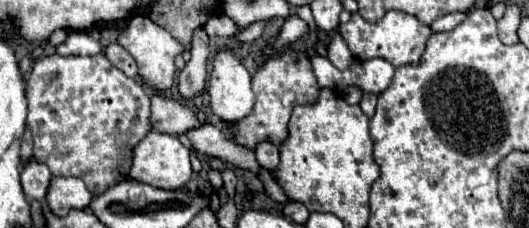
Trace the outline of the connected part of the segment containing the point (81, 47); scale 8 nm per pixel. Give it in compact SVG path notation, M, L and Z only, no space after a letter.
M69 32L67 40L57 46L57 54L61 56L93 56L101 52L101 44L93 40L87 32Z

